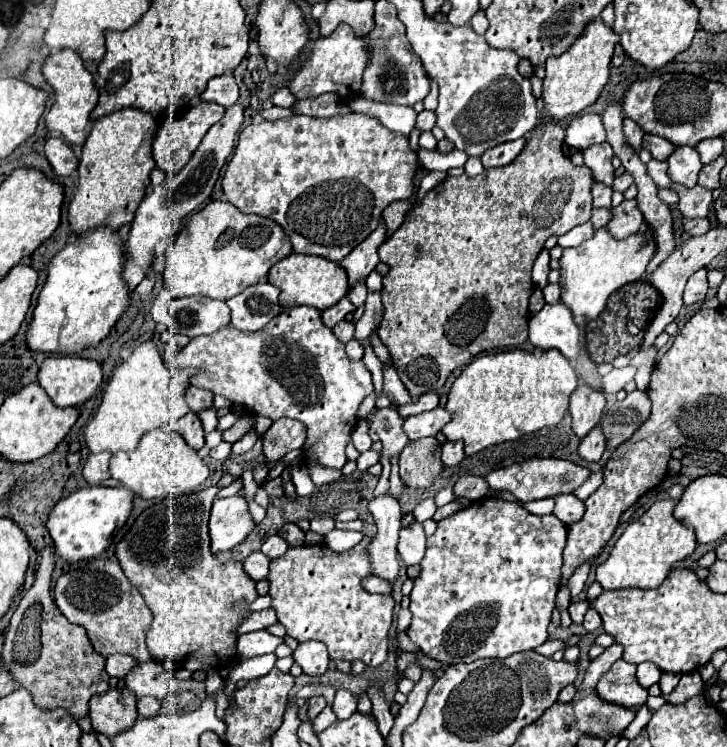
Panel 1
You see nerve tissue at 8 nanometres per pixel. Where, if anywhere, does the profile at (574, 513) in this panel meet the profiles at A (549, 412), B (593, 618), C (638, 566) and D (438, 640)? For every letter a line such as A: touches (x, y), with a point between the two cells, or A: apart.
A: apart
B: apart
C: apart
D: touches (559, 519)

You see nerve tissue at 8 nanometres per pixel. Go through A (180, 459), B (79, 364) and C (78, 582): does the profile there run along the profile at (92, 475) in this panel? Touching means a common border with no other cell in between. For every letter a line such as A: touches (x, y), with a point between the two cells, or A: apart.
A: touches (108, 465)
B: apart
C: apart

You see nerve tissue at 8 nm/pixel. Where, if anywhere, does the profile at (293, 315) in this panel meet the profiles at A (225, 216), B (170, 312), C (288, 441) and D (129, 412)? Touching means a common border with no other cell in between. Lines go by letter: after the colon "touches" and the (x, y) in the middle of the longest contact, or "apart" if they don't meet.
A: apart
B: touches (210, 333)
C: touches (301, 423)
D: touches (186, 368)

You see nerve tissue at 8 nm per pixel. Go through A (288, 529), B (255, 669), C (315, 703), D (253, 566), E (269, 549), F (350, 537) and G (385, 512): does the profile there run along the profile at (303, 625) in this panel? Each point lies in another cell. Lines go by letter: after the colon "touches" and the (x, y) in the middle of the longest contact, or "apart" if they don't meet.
A: touches (297, 546)
B: apart
C: apart
D: touches (268, 569)
E: touches (280, 556)
F: touches (342, 551)
G: touches (367, 556)

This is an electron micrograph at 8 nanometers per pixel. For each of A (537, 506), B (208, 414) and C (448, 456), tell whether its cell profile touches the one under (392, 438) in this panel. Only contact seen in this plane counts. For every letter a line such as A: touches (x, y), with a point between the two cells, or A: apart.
A: apart
B: apart
C: apart

